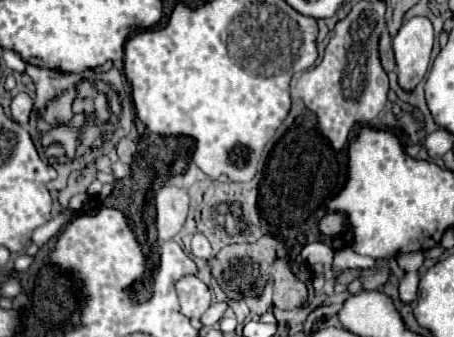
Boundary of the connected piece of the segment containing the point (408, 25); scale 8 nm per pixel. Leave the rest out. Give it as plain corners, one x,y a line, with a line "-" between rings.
426,17
408,19
392,39
398,83
412,89
428,71
430,51
434,43
432,23

